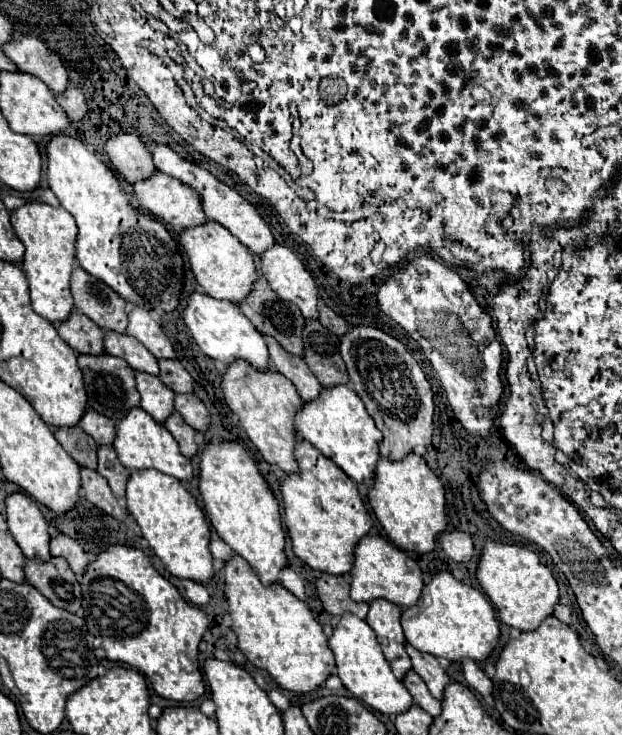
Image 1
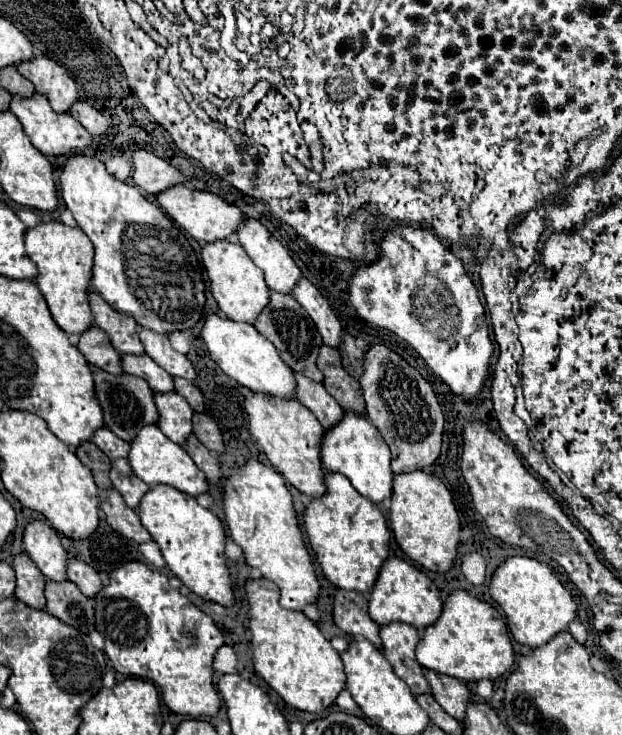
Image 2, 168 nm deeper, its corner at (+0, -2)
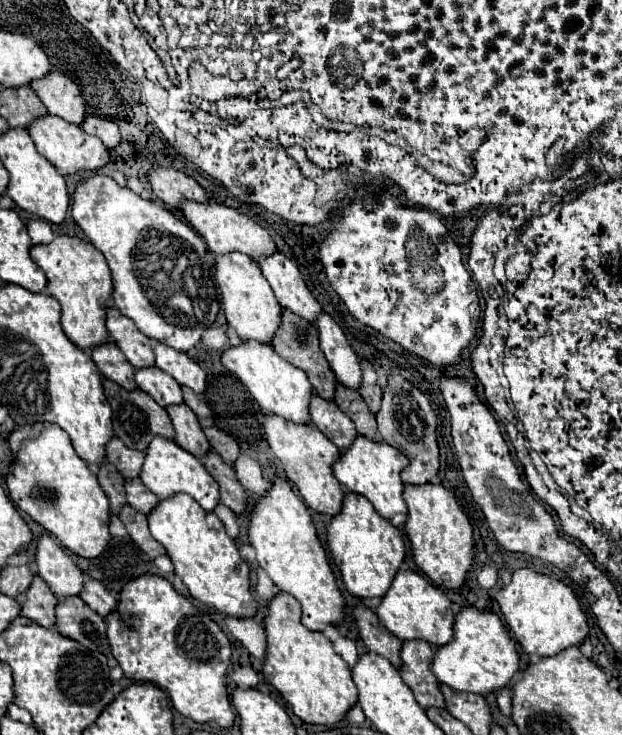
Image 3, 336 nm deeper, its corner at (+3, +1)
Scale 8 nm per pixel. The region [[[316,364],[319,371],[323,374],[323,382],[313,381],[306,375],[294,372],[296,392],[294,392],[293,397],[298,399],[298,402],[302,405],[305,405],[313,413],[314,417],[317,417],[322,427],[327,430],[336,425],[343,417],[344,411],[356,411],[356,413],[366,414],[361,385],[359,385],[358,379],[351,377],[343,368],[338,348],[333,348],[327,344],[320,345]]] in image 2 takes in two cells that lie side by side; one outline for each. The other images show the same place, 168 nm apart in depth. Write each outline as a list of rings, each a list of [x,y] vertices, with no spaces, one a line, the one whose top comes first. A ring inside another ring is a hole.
[[[327,344],[320,345],[316,364],[324,377],[323,386],[329,395],[341,405],[341,408],[344,411],[366,414],[361,385],[359,385],[358,379],[351,377],[343,368],[338,348]]]
[[[294,372],[293,375],[296,380],[293,397],[317,417],[325,430],[336,425],[343,417],[344,409],[329,395],[323,382],[313,381],[299,372]]]

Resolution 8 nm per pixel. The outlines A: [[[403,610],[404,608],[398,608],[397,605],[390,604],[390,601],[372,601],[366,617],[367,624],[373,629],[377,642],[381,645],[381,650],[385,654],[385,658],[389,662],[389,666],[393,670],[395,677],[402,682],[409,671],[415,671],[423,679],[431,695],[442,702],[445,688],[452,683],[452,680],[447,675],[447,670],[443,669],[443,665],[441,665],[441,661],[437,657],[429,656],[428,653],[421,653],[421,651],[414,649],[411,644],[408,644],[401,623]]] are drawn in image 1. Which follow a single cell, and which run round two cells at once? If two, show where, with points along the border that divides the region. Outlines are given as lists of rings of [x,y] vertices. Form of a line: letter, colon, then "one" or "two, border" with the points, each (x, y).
A: two, border (407, 644), (404, 647), (410, 658), (412, 669)

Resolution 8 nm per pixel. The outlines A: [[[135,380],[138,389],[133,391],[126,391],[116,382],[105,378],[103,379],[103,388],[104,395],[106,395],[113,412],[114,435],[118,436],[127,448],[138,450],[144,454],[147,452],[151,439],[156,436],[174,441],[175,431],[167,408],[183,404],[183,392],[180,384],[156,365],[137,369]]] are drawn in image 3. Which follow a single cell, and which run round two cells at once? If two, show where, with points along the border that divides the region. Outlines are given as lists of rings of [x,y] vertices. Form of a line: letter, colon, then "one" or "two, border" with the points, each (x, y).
A: two, border (138, 389), (140, 388), (166, 409)

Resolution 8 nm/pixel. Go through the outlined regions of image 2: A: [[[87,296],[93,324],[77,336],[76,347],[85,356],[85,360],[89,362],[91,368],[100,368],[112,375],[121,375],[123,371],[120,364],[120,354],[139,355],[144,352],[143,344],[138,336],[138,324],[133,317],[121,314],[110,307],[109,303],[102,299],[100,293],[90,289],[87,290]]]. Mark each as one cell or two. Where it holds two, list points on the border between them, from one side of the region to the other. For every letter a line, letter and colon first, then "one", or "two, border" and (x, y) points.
A: two, border (93, 322), (107, 335), (112, 346), (120, 353)

